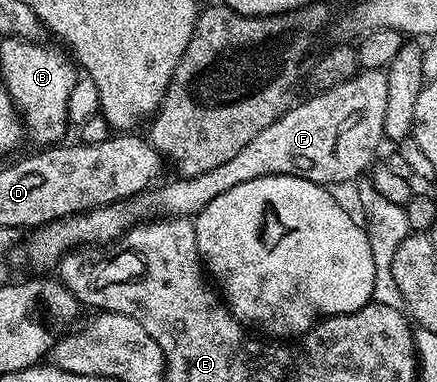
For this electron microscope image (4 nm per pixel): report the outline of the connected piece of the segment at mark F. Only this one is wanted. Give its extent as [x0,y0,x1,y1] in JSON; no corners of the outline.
[28,70,388,269]

